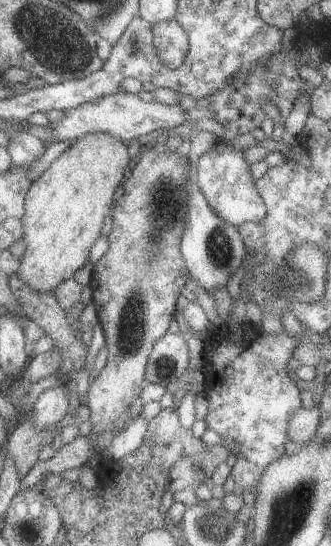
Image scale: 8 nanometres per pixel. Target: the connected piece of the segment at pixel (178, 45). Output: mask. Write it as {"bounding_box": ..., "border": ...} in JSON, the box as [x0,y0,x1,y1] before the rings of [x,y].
{"bounding_box":[154,19,188,69],"border":[[[170,19],[154,26],[155,43],[160,57],[172,69],[178,69],[188,59],[188,35],[180,21]]]}

